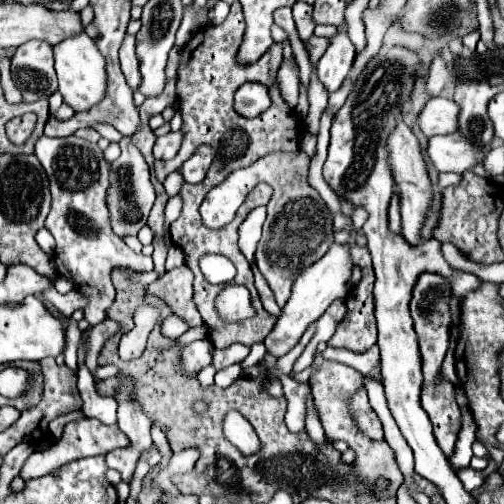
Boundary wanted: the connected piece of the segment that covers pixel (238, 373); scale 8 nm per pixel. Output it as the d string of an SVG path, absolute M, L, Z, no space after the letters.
M233 364L233 366L227 366L227 368L223 368L223 370L219 370L217 374L215 374L215 384L217 386L231 386L237 378L241 378L243 376L243 370L241 370L241 364Z

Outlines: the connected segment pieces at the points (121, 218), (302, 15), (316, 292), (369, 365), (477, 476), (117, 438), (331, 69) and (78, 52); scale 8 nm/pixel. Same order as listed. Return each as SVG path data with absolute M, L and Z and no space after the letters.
M125 136L119 142L119 146L121 146L121 156L113 162L113 176L111 176L113 184L109 188L107 204L109 204L109 212L111 212L113 232L117 236L125 238L125 236L137 236L141 226L147 222L149 210L155 202L155 192L153 192L153 184L149 180L149 166L145 162L143 154L137 150L137 146L131 142L131 136Z
M297 2L297 4L293 6L293 18L295 18L299 36L301 36L305 47L309 38L313 36L313 28L315 28L315 24L311 22L311 10L313 10L313 8L311 8L311 6L305 6L303 2Z
M333 244L327 254L317 260L313 266L305 268L297 280L293 282L293 290L291 290L291 298L287 300L287 304L283 306L273 330L269 332L269 336L265 338L265 346L267 352L271 352L275 358L285 356L303 336L303 332L307 330L307 326L311 322L315 322L333 300L337 298L345 298L347 296L347 280L351 276L351 260L349 260L349 246L337 246Z
M327 346L325 352L323 352L323 356L327 360L335 360L335 362L353 366L361 374L373 374L375 372L375 366L377 366L377 360L379 360L379 348L373 346L365 354L355 354L355 352L349 352L349 350L341 350L341 348Z
M490 460L487 468L483 471L473 470L473 468L463 468L463 470L457 470L457 476L463 482L465 490L473 492L473 490L477 490L485 482L485 476L489 476L496 470L496 464L493 460Z
M85 418L85 420L77 420L77 422L69 422L63 430L63 436L59 438L59 442L53 442L49 446L49 450L37 450L29 456L29 460L25 462L23 470L21 470L21 476L25 480L29 478L37 478L37 476L45 476L49 474L51 470L63 466L63 464L69 464L77 458L87 458L98 455L106 455L110 451L123 448L127 446L129 440L127 436L117 428L117 426L105 426L101 424L99 420L91 420L91 418Z
M337 34L331 38L327 52L317 62L317 78L327 88L329 94L337 92L351 70L355 58L355 48L345 34Z
M85 32L75 34L69 40L63 40L57 46L53 46L53 54L59 78L59 92L65 104L69 104L75 112L83 112L97 104L101 96L105 96L105 60Z

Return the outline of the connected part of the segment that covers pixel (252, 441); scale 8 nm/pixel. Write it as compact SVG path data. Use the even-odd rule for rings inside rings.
M225 416L223 418L223 436L245 456L257 454L261 450L261 444L259 444L259 438L257 438L253 426L243 416Z

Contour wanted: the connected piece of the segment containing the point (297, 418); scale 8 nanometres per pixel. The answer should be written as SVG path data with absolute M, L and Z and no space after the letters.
M279 374L279 382L283 384L283 396L287 398L285 424L287 424L289 432L299 434L301 430L305 430L307 398L311 396L311 386L309 384L297 384L287 374Z

